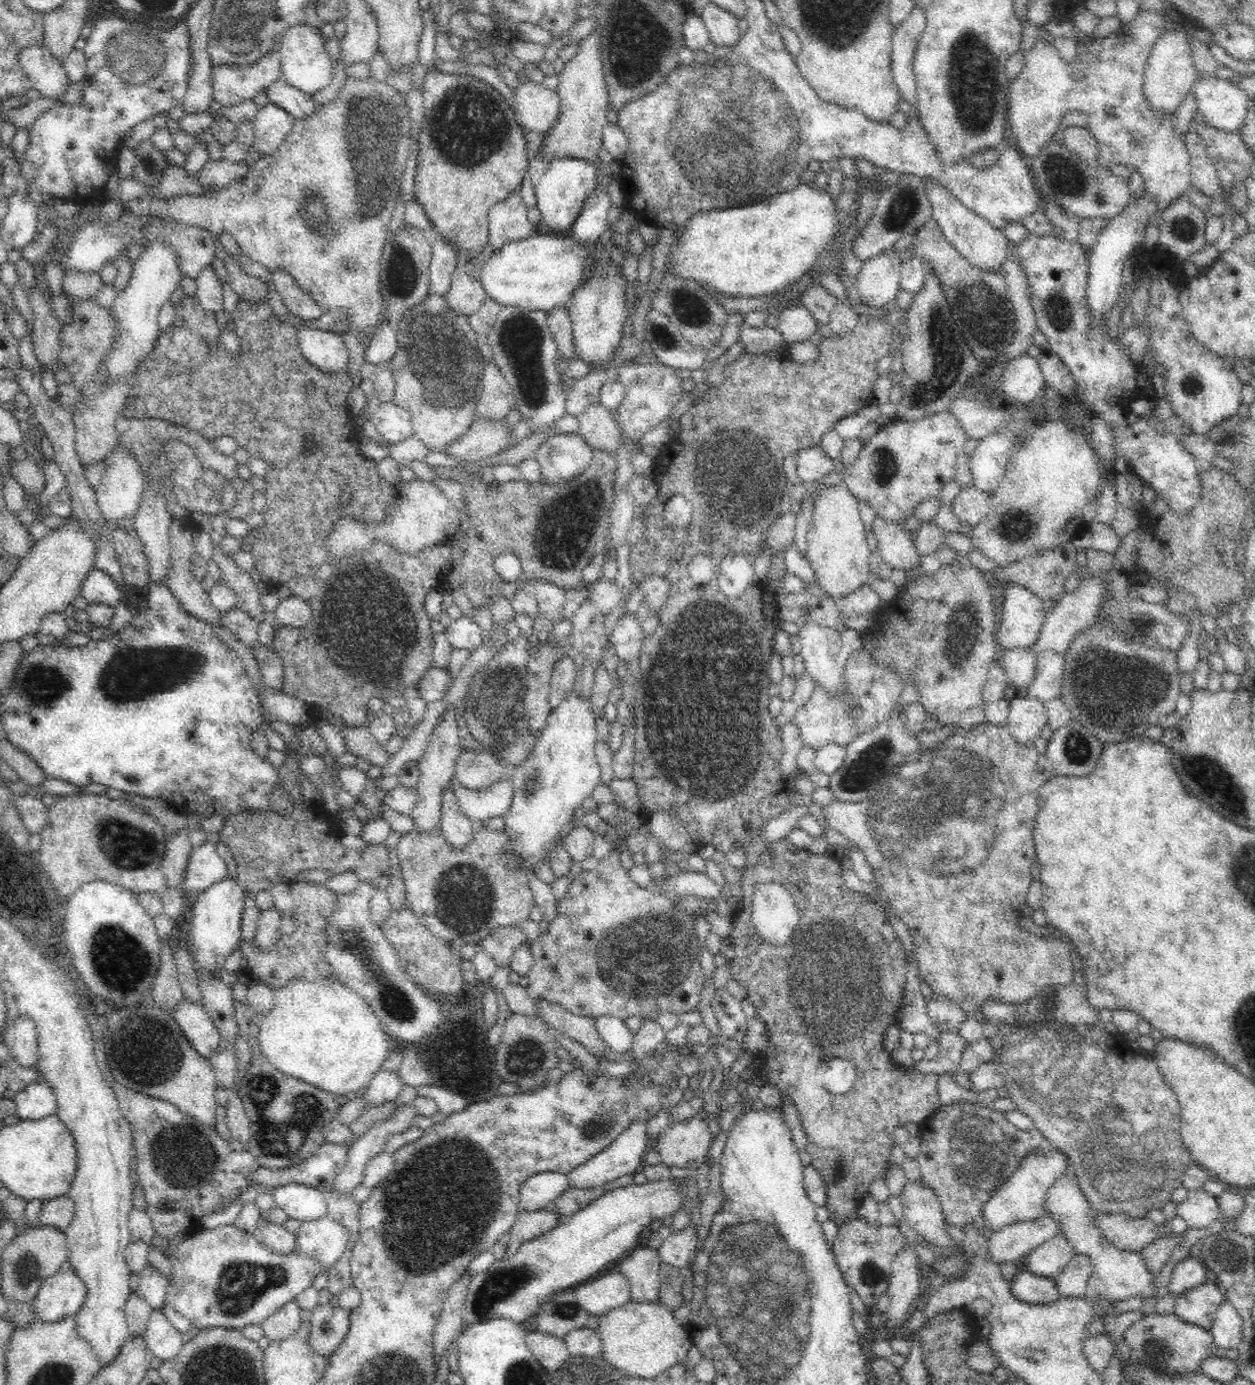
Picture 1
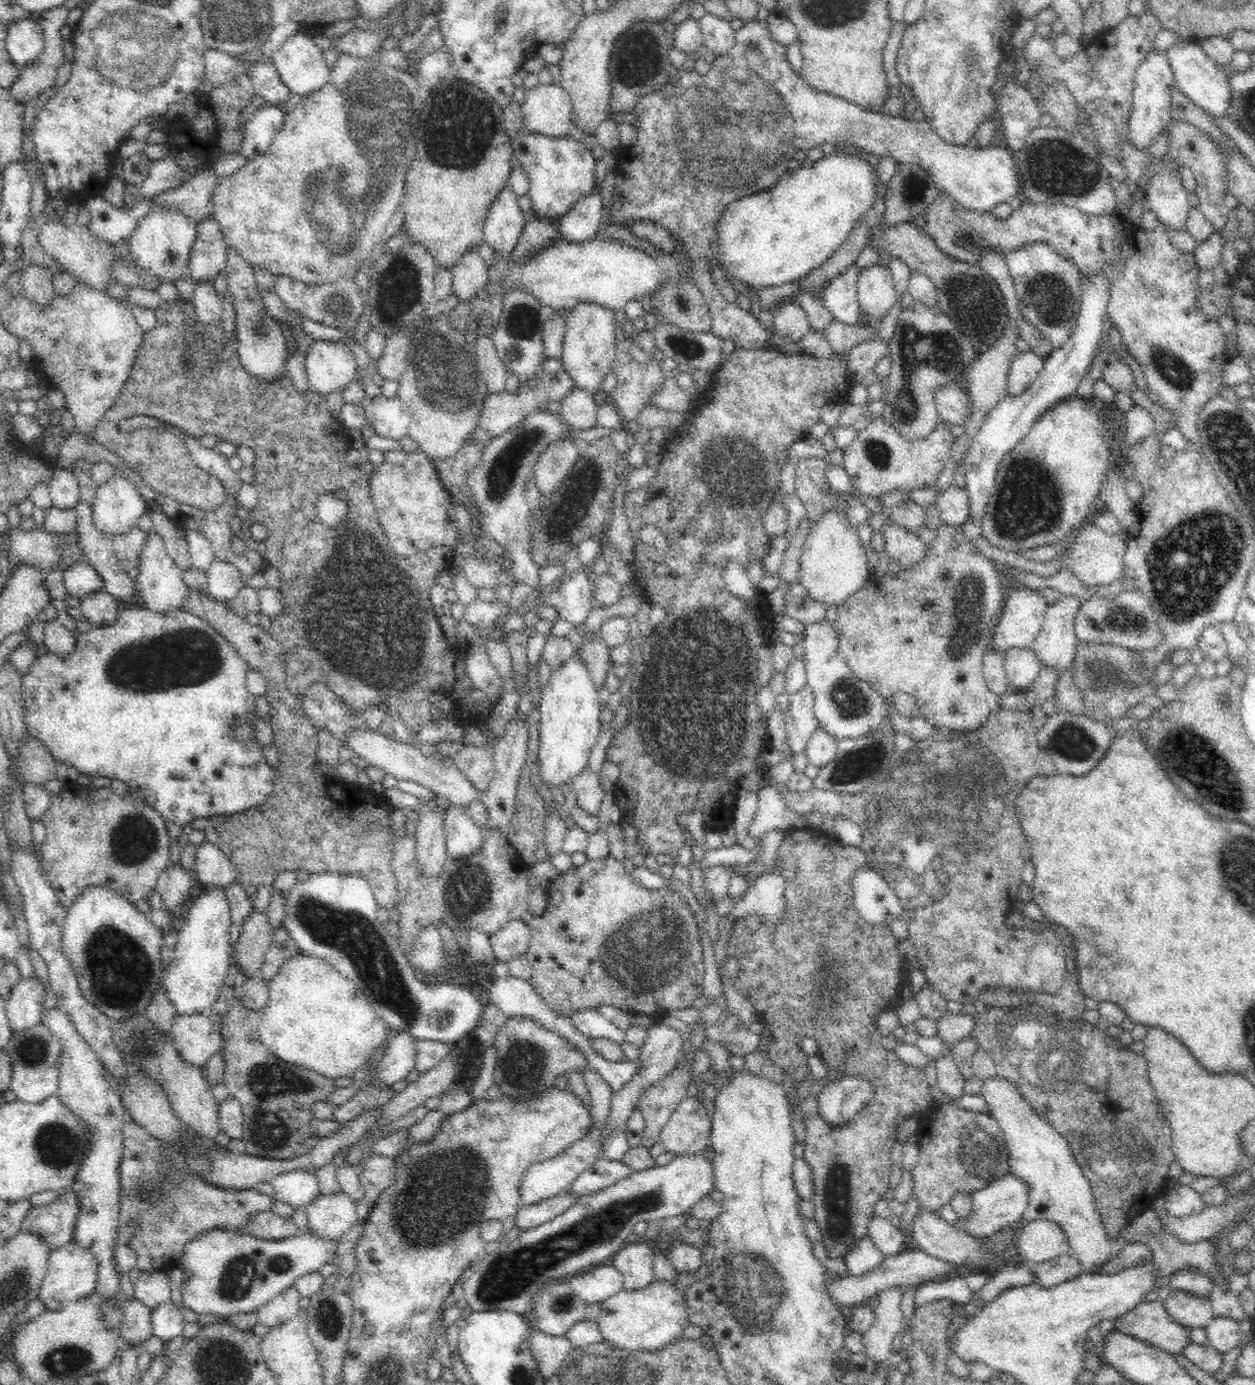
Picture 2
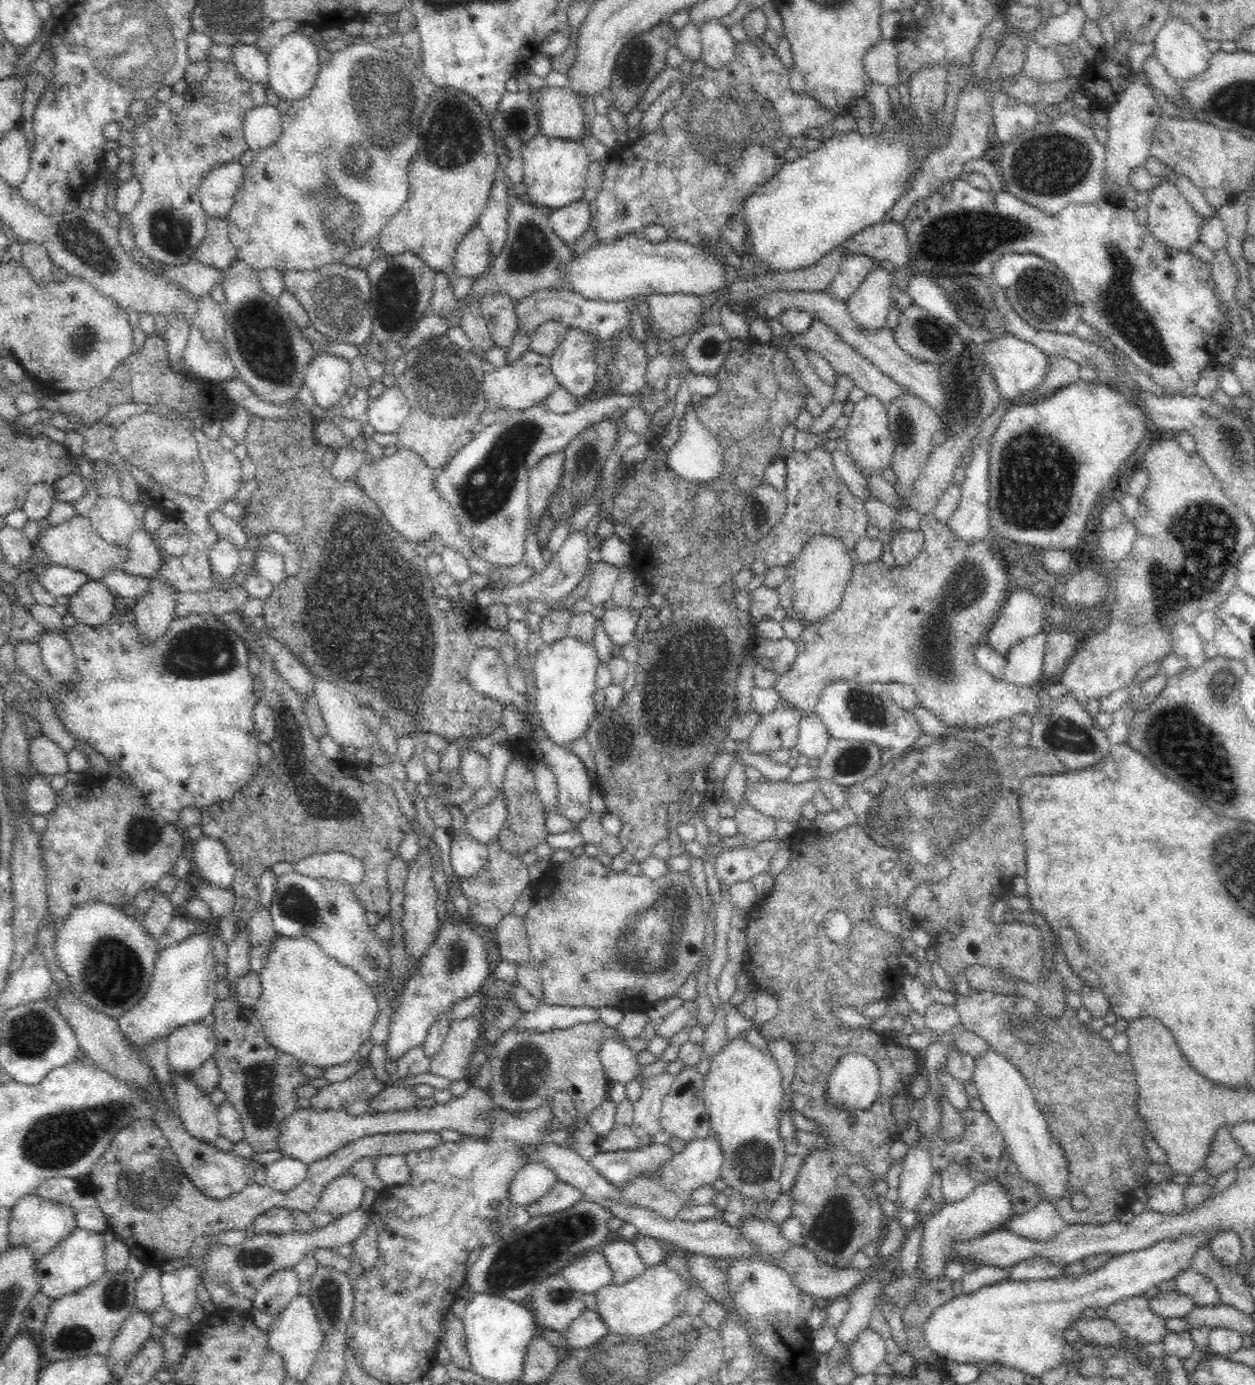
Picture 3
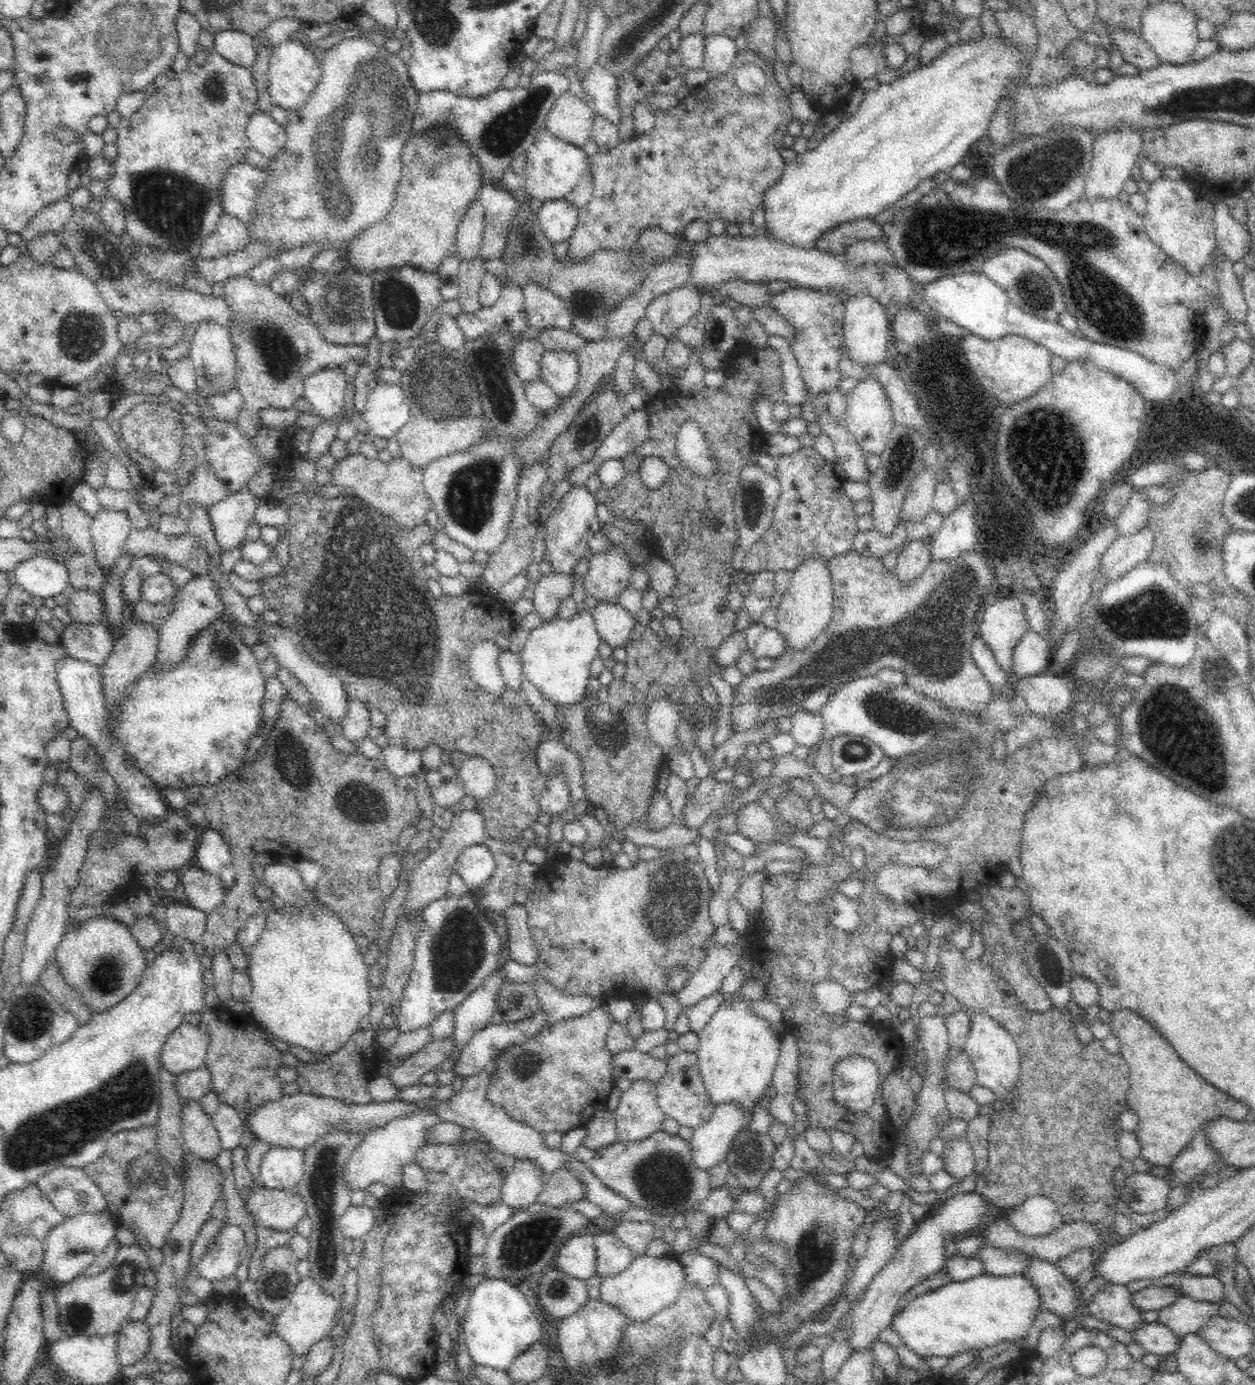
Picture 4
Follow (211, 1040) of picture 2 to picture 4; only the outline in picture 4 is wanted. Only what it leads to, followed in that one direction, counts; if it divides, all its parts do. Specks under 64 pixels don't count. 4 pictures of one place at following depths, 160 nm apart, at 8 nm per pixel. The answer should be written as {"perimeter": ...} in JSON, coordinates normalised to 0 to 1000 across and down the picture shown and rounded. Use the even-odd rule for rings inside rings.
{"perimeter":[[[147,737],[131,753],[130,771],[139,778],[163,770],[167,749],[159,741]]]}

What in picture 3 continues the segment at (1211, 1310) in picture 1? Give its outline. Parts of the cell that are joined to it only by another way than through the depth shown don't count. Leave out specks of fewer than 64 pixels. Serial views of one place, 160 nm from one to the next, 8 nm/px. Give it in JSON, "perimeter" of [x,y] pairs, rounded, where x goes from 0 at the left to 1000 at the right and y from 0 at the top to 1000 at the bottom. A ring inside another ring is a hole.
{"perimeter":[[[939,932],[924,933],[922,936],[916,939],[918,946],[926,952],[945,952],[954,942],[947,936]]]}

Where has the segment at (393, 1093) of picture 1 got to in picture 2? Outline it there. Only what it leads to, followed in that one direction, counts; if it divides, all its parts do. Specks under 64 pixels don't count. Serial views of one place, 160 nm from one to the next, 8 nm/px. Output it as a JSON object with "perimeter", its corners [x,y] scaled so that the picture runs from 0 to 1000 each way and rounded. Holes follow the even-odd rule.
{"perimeter":[[[324,744],[312,747],[308,763],[300,771],[300,781],[316,788],[323,783],[324,776],[331,771],[331,750]]]}

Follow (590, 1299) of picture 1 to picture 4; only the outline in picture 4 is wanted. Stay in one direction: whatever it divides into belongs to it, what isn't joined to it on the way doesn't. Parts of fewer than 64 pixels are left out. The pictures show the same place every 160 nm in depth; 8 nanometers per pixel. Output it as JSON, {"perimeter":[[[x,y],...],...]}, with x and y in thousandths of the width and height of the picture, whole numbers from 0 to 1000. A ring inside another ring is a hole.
{"perimeter":[[[470,890],[455,892],[442,908],[442,915],[445,918],[465,926],[475,921],[475,913],[474,897]]]}

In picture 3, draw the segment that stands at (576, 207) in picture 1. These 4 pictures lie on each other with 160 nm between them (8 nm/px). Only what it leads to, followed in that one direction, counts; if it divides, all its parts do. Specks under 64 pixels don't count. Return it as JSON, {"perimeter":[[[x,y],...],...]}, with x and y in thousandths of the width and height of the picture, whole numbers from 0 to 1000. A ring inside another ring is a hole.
{"perimeter":[[[431,97],[425,99],[412,111],[417,118],[418,145],[437,153],[462,144],[468,135],[468,123],[471,118],[464,101],[445,100]]]}

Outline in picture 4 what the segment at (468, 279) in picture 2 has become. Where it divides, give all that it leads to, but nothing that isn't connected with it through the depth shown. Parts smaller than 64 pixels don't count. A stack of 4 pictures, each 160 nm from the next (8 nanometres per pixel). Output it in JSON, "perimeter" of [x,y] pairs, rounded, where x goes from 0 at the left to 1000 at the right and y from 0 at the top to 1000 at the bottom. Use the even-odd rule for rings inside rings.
{"perimeter":[[[382,144],[376,146],[363,171],[363,185],[370,188],[383,186],[385,174],[385,152]]]}

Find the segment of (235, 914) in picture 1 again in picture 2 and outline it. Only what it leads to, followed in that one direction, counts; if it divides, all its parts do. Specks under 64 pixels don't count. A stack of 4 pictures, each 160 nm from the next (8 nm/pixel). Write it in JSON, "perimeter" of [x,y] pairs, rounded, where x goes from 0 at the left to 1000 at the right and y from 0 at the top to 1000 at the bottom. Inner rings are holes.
{"perimeter":[[[168,640],[152,652],[148,666],[140,674],[139,690],[133,699],[131,698],[129,709],[143,732],[165,731],[174,716],[180,714],[179,705],[186,684],[183,679],[185,666],[183,653],[177,640]]]}

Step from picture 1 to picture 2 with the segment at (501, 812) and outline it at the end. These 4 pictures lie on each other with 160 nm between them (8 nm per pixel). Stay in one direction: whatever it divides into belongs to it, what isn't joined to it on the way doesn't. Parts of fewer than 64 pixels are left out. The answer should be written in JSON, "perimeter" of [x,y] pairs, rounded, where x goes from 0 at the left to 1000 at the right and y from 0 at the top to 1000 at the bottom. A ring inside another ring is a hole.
{"perimeter":[[[284,528],[280,529],[276,534],[278,539],[284,546],[292,549],[294,552],[300,555],[303,555],[306,559],[311,559],[316,564],[319,562],[331,565],[349,573],[352,577],[358,581],[364,583],[375,583],[376,581],[386,582],[385,572],[379,570],[376,565],[370,560],[370,558],[365,557],[365,554],[360,550],[359,552],[352,552],[347,551],[346,547],[336,545],[335,539],[330,539],[325,536],[317,536],[314,532],[308,533],[301,528]]]}

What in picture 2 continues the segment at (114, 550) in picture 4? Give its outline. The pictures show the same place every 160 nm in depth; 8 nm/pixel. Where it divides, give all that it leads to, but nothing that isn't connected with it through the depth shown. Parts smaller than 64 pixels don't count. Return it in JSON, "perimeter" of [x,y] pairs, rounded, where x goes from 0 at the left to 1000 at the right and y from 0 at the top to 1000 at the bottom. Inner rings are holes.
{"perimeter":[[[96,336],[88,347],[78,350],[73,362],[76,381],[87,387],[102,384],[104,381],[110,379],[110,375],[114,371],[121,368],[110,354],[108,346],[108,343]]]}

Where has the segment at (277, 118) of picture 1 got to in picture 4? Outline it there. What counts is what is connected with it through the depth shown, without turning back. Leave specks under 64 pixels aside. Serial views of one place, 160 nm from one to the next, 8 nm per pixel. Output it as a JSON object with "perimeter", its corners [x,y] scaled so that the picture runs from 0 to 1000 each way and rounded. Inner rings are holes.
{"perimeter":[[[204,81],[197,90],[199,105],[214,116],[223,110],[227,105],[226,91],[219,88],[214,81]]]}

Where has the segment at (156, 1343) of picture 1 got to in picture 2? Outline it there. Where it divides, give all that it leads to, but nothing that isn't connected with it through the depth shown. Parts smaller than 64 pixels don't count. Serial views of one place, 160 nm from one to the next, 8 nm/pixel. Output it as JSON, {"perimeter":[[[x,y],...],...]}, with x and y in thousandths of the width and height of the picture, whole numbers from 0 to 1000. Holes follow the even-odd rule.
{"perimeter":[[[136,939],[122,945],[120,949],[120,963],[131,970],[145,965],[151,951],[143,948]]]}

